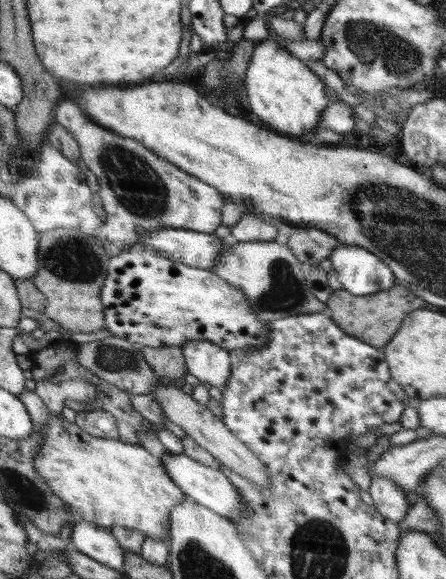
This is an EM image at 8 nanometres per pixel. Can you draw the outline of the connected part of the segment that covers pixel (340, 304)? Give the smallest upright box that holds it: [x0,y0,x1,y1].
[325,285,426,348]

